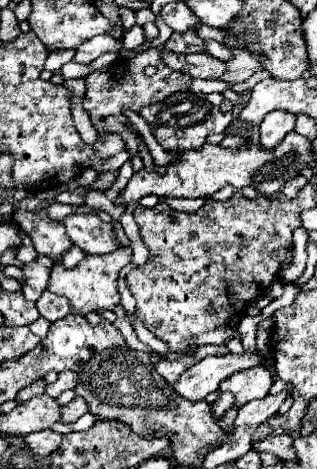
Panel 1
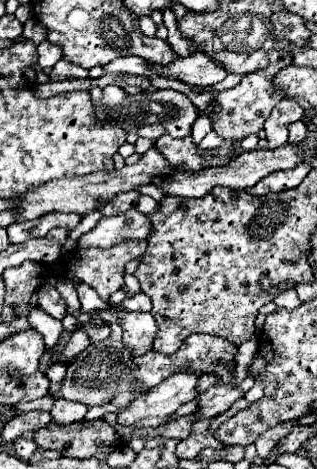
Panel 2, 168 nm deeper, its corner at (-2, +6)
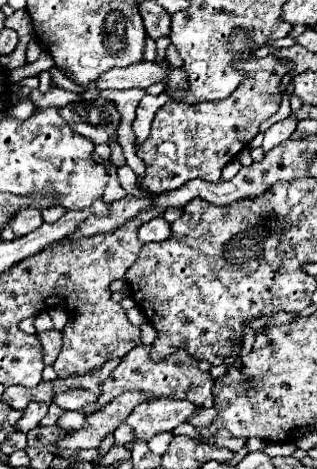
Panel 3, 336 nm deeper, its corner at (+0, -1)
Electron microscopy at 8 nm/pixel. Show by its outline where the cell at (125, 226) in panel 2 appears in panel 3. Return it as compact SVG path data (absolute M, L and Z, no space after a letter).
M162 217L150 219L150 221L146 221L146 223L140 225L140 229L138 229L138 239L140 239L142 243L164 241L164 239L168 239L168 227L170 227L170 223L166 223Z

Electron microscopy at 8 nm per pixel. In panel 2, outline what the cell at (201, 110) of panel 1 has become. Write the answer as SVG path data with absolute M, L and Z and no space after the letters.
M106 86L102 90L102 100L94 102L94 116L98 122L120 124L126 132L134 132L136 136L158 140L162 134L170 134L172 138L186 138L192 132L192 124L198 118L196 106L176 90L158 90L158 92L142 92L136 96L126 96L120 86Z

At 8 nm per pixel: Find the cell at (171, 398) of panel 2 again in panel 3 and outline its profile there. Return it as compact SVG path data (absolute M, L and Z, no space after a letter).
M130 391L120 397L116 397L112 403L108 403L104 409L96 411L86 419L86 427L80 431L74 431L66 439L60 439L60 447L64 449L90 449L90 447L100 447L106 435L110 435L114 429L118 429L128 415L134 411L144 401L150 401L150 397L144 391Z

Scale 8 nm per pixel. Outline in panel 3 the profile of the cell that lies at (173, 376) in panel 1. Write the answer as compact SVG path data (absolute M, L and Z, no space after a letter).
M140 345L136 347L136 351L130 351L120 365L112 371L110 379L104 381L102 387L102 395L98 397L98 401L94 405L88 407L88 411L98 411L100 407L106 407L108 401L116 399L118 395L126 393L126 391L152 391L152 395L156 397L174 397L174 399L192 399L194 403L200 403L200 407L212 407L214 403L214 381L210 377L210 373L202 373L198 368L198 361L191 357L186 351L178 350L170 355L168 359L164 359L164 363L152 363L150 359L150 347Z

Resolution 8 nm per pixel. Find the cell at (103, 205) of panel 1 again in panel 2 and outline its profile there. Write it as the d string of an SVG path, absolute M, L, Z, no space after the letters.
M140 196L138 202L136 202L136 208L140 212L144 212L144 214L150 214L150 212L154 212L158 208L158 200L154 200L150 196Z

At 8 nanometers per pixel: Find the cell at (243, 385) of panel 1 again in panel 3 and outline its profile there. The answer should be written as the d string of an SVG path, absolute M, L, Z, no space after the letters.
M154 399L152 403L144 403L144 407L136 407L128 417L128 425L136 441L150 441L154 435L186 423L196 411L200 407L188 399Z

